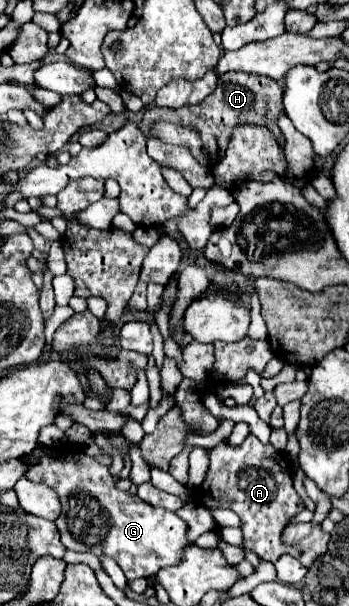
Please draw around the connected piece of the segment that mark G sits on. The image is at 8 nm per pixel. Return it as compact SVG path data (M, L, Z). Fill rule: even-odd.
M42 445L32 453L20 457L26 465L24 477L34 483L52 487L62 503L62 513L56 519L56 527L62 545L70 551L92 553L98 559L112 557L126 579L152 577L158 569L178 563L186 541L186 523L172 511L154 507L130 491L118 489L118 477L110 473L108 465L102 465L96 457L86 455L82 449L66 453L66 457L50 455ZM34 457L34 461L28 461Z

